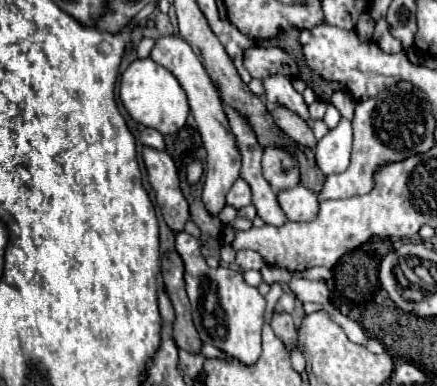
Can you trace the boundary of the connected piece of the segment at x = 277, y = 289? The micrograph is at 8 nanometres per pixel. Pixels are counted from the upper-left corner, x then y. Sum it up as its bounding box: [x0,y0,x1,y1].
[265,282,283,323]

